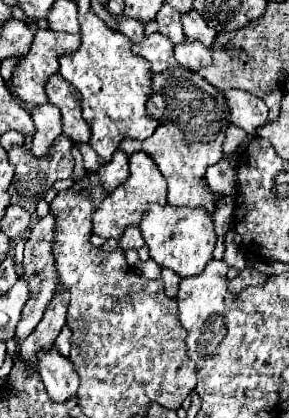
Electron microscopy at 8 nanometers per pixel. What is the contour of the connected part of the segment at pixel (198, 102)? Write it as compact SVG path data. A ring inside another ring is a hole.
M176 65L176 69L168 69L166 73L154 75L152 87L154 87L154 95L148 99L148 113L160 121L160 127L154 131L152 137L144 139L144 141L136 141L136 139L122 141L120 149L126 155L144 151L144 153L148 153L148 157L152 157L152 161L158 165L158 169L162 171L162 175L168 181L168 205L172 205L172 207L204 207L212 215L216 211L216 201L220 195L208 187L204 173L210 165L216 165L222 159L222 141L224 141L226 129L230 125L230 111L226 107L226 99L224 99L222 91L212 87L202 75L190 73L188 69L178 67L178 65Z

